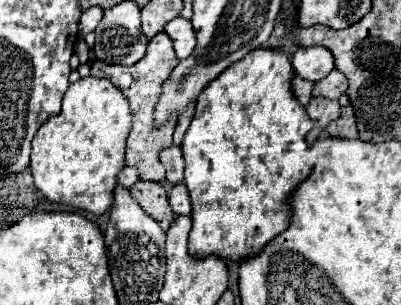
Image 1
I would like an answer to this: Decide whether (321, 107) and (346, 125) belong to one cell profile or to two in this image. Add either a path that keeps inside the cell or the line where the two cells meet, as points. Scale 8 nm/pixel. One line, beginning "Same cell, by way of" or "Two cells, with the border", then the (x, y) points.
Two cells, with the border (323, 135), (324, 130), (331, 123), (334, 123), (336, 120), (338, 120), (338, 118), (340, 117), (341, 106), (339, 103), (339, 99)

